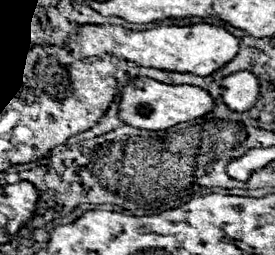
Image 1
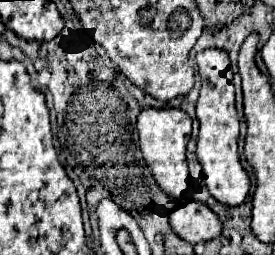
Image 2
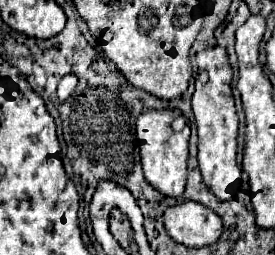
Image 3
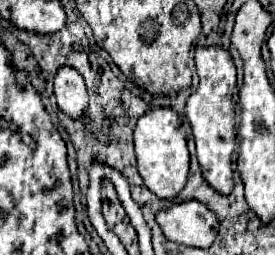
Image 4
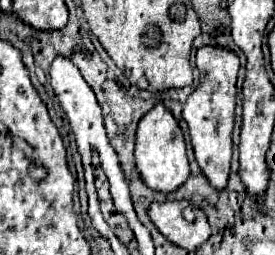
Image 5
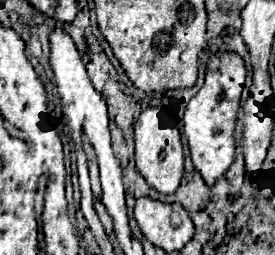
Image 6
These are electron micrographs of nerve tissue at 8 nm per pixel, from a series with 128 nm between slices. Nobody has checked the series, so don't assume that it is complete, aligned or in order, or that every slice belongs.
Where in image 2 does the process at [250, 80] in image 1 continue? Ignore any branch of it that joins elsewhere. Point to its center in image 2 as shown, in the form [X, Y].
[193, 222]

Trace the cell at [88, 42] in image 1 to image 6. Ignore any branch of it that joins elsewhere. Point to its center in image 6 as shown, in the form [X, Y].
[209, 126]

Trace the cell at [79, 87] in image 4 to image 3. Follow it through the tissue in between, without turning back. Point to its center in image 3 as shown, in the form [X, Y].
[67, 87]

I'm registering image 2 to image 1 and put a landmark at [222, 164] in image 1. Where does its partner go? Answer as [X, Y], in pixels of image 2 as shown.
[121, 218]

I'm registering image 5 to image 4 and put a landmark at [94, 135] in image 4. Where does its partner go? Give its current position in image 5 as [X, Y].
[94, 135]

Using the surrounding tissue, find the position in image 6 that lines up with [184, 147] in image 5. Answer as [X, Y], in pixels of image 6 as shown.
[182, 151]

